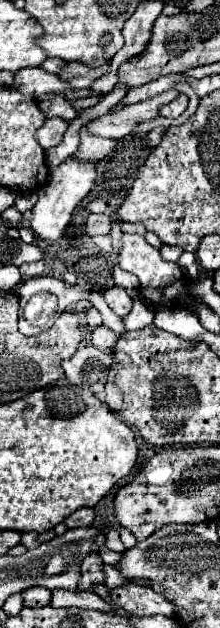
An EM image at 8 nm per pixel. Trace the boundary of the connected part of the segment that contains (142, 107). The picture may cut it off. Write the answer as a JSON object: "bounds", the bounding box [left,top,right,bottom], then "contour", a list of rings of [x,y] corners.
{"bounds":[87,89,179,139],"contour":[[[169,89],[163,91],[155,97],[149,97],[145,101],[139,101],[135,105],[129,105],[121,111],[115,113],[107,113],[99,119],[93,119],[87,123],[89,133],[99,135],[99,137],[109,137],[109,139],[121,139],[125,135],[129,135],[137,125],[157,119],[159,117],[159,107],[167,105],[171,99],[175,99],[179,95],[177,89]]]}

